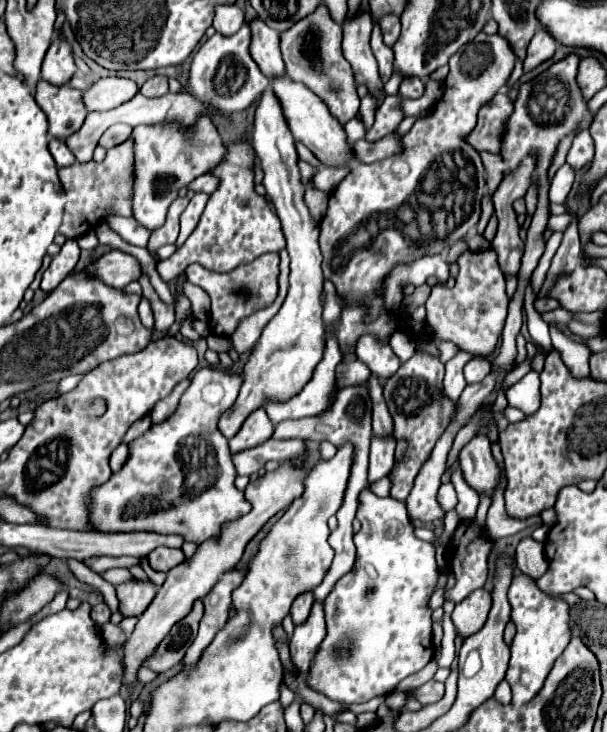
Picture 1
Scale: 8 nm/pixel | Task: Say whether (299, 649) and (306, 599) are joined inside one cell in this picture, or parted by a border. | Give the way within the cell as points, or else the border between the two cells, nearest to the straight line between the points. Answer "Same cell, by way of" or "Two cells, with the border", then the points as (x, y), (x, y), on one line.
Two cells, with the border (296, 626), (302, 625), (302, 623), (304, 623), (304, 621), (308, 619), (313, 607), (313, 602)

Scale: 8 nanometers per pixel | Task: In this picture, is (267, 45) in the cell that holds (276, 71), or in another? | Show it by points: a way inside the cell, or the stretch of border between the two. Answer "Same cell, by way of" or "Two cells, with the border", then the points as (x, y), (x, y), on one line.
Same cell, by way of (274, 58)

